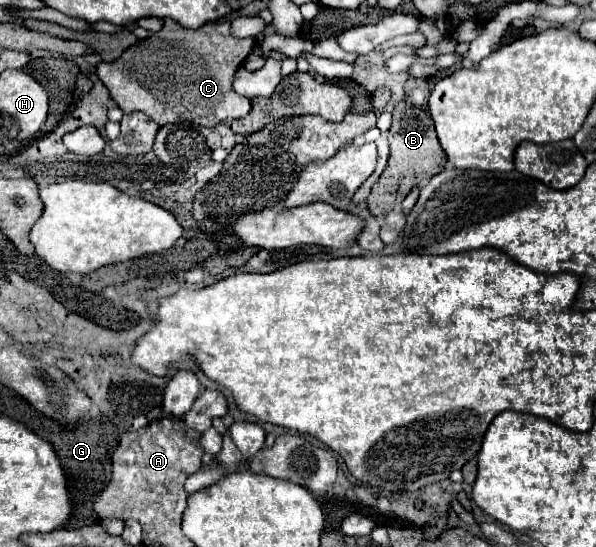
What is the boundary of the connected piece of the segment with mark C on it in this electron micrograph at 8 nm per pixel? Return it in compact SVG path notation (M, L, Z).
M164 20L164 28L152 34L146 40L130 46L118 60L100 62L96 66L98 78L110 90L112 100L120 106L124 114L144 112L158 126L174 124L174 122L194 122L198 126L218 126L220 122L242 118L250 112L250 102L232 90L232 76L238 66L252 52L252 38L234 38L230 34L230 22L208 22L196 30L180 26L174 20Z

